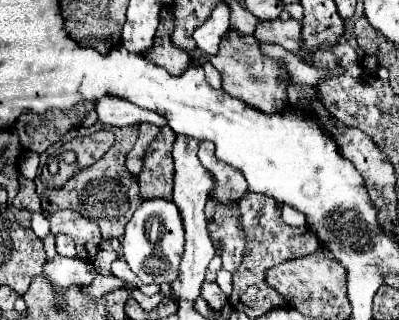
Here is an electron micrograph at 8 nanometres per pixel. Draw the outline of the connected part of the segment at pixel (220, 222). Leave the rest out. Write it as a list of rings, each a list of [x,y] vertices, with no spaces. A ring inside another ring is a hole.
[[[208,198],[206,202],[206,220],[208,230],[214,242],[224,242],[222,250],[222,268],[228,272],[236,272],[244,258],[246,232],[240,228],[240,210],[238,204],[220,204],[216,198]]]

